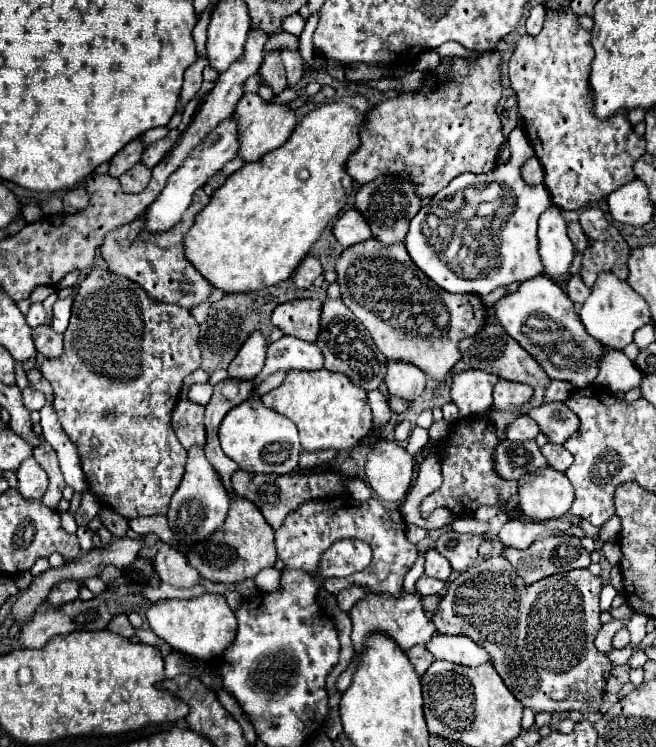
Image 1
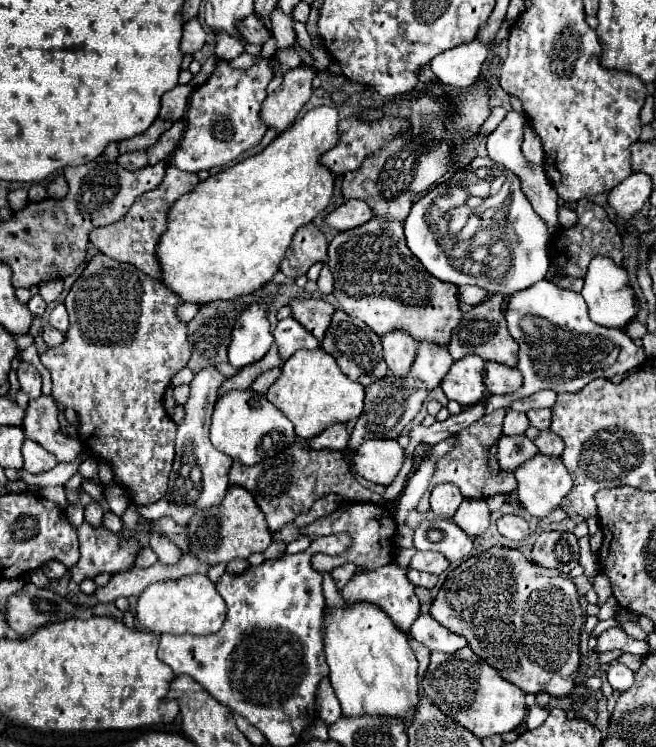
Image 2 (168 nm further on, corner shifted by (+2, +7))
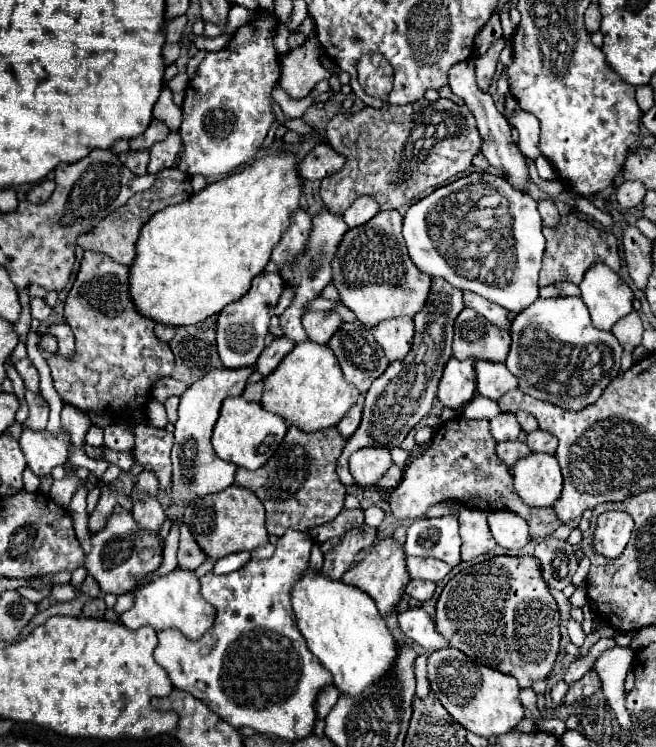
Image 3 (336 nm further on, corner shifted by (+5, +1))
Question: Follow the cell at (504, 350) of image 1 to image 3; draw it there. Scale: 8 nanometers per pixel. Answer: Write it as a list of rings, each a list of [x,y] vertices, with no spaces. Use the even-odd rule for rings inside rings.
[[[465,308],[455,320],[453,356],[457,360],[489,360],[505,362],[511,348],[511,336],[507,330],[499,330],[493,322],[487,322],[481,314]]]

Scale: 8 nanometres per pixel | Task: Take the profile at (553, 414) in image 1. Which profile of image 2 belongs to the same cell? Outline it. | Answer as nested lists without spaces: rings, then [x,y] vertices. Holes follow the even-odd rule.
[[[548,408],[544,410],[528,410],[526,412],[528,420],[530,420],[530,426],[538,428],[538,430],[548,430],[550,428],[550,418],[552,418],[552,412]]]

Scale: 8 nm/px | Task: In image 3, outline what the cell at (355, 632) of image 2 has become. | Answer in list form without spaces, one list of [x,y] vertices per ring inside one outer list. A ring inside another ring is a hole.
[[[307,570],[295,584],[291,600],[299,630],[307,640],[309,650],[333,674],[333,684],[339,694],[355,698],[395,668],[395,658],[399,654],[397,640],[389,632],[383,616],[377,612],[375,602],[359,588],[333,582],[323,574]]]

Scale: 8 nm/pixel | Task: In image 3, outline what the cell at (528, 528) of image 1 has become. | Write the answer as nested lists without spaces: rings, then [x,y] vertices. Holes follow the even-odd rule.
[[[509,510],[489,512],[489,528],[495,542],[507,550],[521,550],[531,538],[527,522]]]

